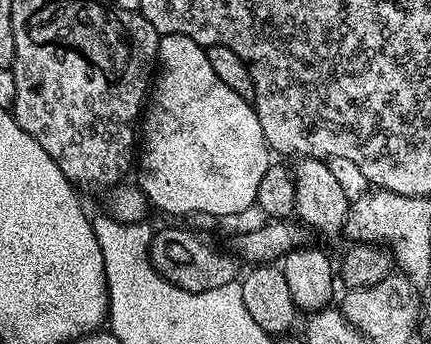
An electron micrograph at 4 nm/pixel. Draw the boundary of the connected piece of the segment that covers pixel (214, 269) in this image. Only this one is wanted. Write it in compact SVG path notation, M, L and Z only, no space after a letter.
M158 229L154 234L150 244L150 262L156 267L156 271L164 279L168 279L171 285L180 287L184 291L199 293L200 291L212 291L212 287L224 287L232 283L239 276L238 265L240 261L233 252L221 249L218 245L213 245L206 237L201 237L198 233L189 233L186 229Z

